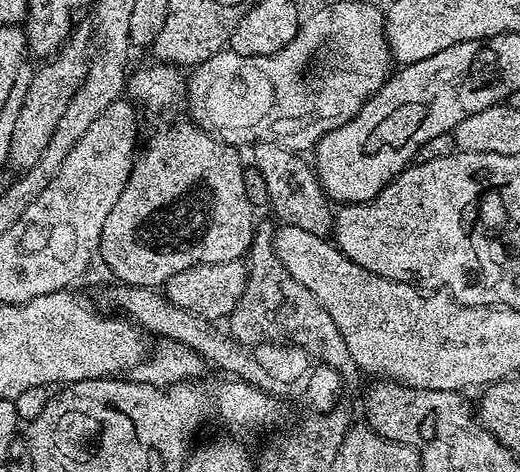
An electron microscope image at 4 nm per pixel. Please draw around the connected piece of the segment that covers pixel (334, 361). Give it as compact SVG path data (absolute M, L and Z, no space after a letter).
M262 222L257 224L248 252L248 281L244 297L236 301L236 309L232 309L228 317L229 333L235 341L253 349L261 348L261 343L298 346L321 366L331 367L343 377L357 376L356 361L352 361L352 353L348 353L348 345L344 345L336 321L328 317L328 309L324 309L315 295L308 293L308 289L304 289L304 285L284 269L280 257L276 257L274 232L273 226Z

